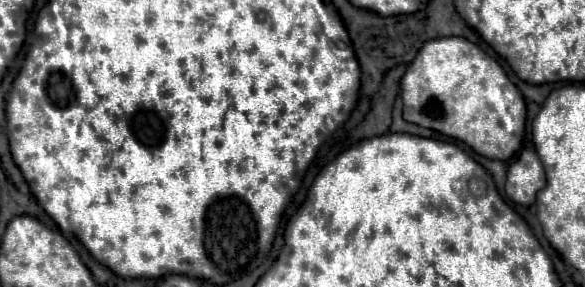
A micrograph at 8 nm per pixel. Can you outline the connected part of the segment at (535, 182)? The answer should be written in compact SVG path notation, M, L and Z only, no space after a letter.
M525 148L523 152L519 152L519 156L509 164L507 184L505 184L507 196L521 206L531 206L535 202L537 192L545 184L547 184L545 170L535 150Z

